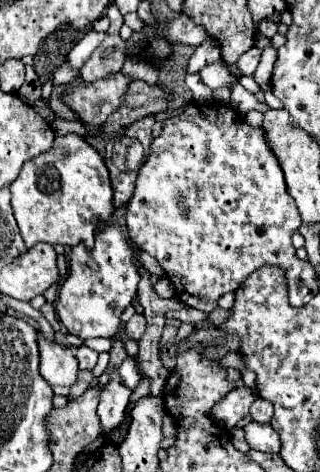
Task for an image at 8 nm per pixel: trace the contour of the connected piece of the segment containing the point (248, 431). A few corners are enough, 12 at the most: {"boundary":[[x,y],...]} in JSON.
{"boundary":[[269,423],[245,427],[251,449],[279,453],[279,437]]}

